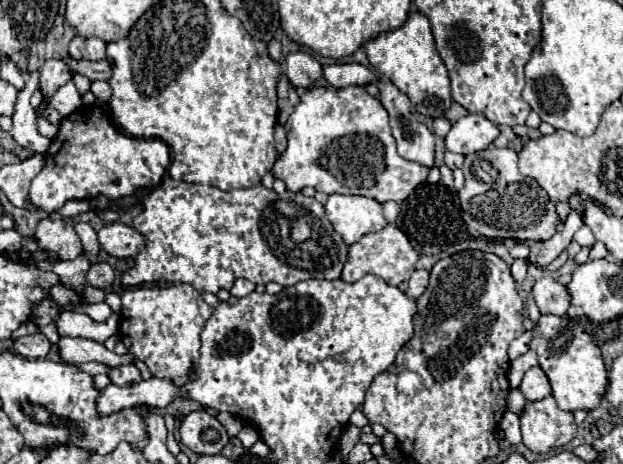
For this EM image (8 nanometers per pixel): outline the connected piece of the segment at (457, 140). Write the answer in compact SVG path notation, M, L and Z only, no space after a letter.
M467 114L465 118L457 120L449 134L445 136L445 148L455 154L473 154L479 150L485 150L493 144L493 140L499 136L499 130L493 122L489 122L481 114Z

